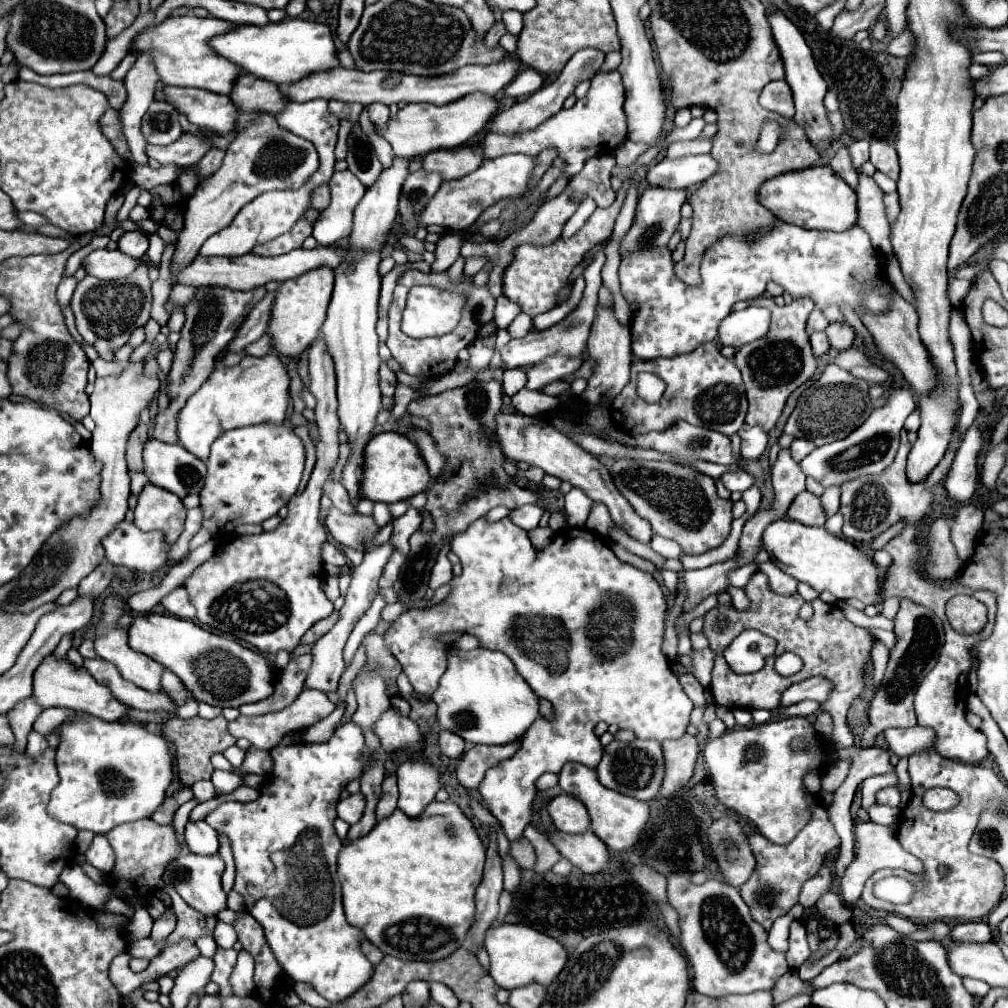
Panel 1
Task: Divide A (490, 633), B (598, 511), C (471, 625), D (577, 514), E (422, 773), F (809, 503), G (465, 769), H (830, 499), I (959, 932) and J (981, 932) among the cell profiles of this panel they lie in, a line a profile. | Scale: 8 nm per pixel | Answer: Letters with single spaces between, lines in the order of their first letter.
A C
B
D
E
F
G
H
I J

